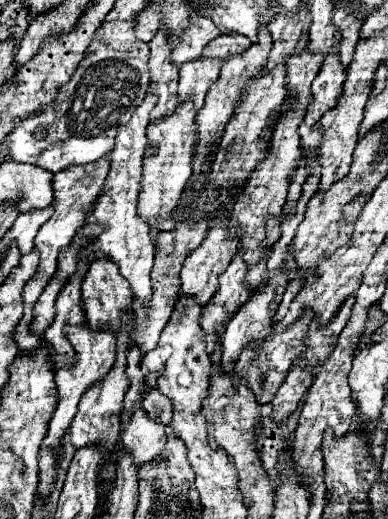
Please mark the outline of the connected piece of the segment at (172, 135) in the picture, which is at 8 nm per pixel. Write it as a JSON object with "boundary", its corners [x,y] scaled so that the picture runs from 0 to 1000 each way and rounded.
{"boundary":[[[472,197],[441,224],[399,231],[379,243],[379,270],[389,281],[405,281],[399,297],[379,297],[369,304],[369,366],[358,374],[358,416],[384,428],[405,416],[441,416],[446,401],[461,393],[466,370],[492,339],[492,301],[508,277],[508,247],[503,247],[503,208],[497,197]]]}

